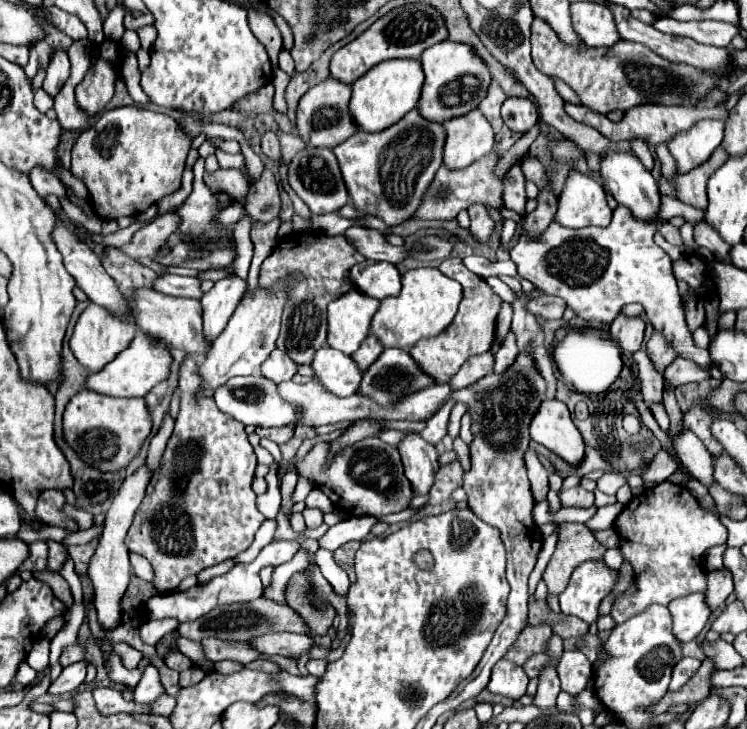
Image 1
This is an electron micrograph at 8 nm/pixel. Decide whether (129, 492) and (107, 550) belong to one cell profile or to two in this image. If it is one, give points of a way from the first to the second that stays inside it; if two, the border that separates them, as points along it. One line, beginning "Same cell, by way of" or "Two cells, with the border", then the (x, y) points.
Same cell, by way of (124, 521)

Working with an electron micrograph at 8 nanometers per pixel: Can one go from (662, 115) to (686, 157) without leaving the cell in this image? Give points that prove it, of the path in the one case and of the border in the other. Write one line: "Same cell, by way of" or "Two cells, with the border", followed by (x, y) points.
Two cells, with the border (667, 144), (677, 134), (686, 132), (691, 126), (704, 119), (723, 119), (725, 121)

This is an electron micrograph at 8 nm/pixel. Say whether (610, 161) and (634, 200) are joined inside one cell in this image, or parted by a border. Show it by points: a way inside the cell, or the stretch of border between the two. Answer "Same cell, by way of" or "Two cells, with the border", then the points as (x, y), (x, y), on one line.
Same cell, by way of (622, 181)

